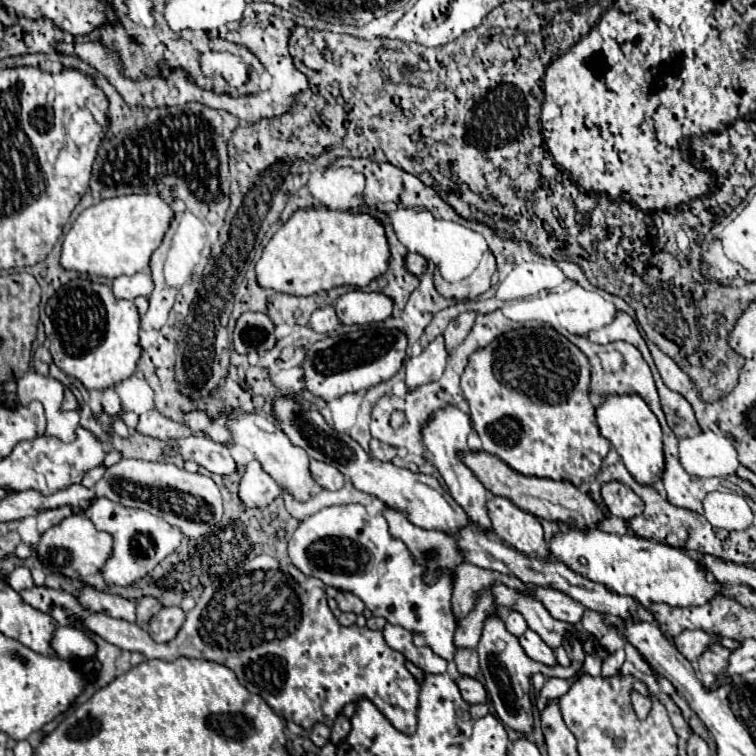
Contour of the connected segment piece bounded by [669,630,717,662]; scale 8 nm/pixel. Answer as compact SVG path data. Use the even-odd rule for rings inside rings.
M685 630L679 636L669 636L669 642L689 660L695 662L701 652L707 650L707 646L711 646L717 640L717 636L707 634L703 630Z

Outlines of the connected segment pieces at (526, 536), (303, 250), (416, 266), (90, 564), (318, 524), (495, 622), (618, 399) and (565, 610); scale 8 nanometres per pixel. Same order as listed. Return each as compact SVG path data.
M501 496L487 500L485 506L491 518L491 526L501 542L523 554L535 554L543 560L549 560L543 528L533 514L517 508L513 502Z
M327 208L299 210L295 212L267 242L261 258L255 264L257 284L263 288L271 288L289 296L311 296L319 292L327 292L337 286L355 286L363 288L373 278L381 276L389 262L389 244L385 238L383 226L369 214L349 214Z
M409 252L409 254L405 256L405 268L407 268L407 272L411 272L413 276L421 276L421 274L425 272L425 268L427 268L427 262L425 262L425 258L423 258L421 254Z
M71 514L39 536L35 556L49 572L59 572L67 578L85 578L99 572L99 568L111 556L111 548L113 548L113 538L107 532L95 530L95 526L85 516Z
M347 504L347 506L331 506L323 508L317 514L303 520L289 540L289 558L293 566L297 566L305 576L319 578L325 586L333 586L343 592L351 592L373 612L373 616L383 616L393 626L403 626L415 632L415 646L429 646L435 654L445 658L447 662L453 660L453 652L457 650L453 636L457 628L457 620L451 612L451 590L453 578L451 574L443 572L439 582L433 586L423 584L423 568L417 566L401 540L389 536L387 522L381 514L369 516L361 504Z
M491 616L485 622L481 642L477 646L481 672L485 676L485 688L489 692L489 698L493 702L493 708L501 722L509 728L513 728L519 734L531 734L533 732L533 704L529 698L531 692L531 676L535 672L549 674L549 668L543 664L533 662L527 658L523 648L519 646L519 640L505 630L505 624L501 618Z
M607 396L603 398L601 406L597 408L597 426L601 434L611 442L611 446L621 456L625 468L629 474L643 486L651 486L653 480L663 476L665 470L665 456L663 456L663 432L645 404L639 396Z
M535 588L535 590L519 590L523 596L531 596L535 600L539 600L547 612L555 618L555 620L563 620L569 624L579 624L581 616L583 616L583 606L577 604L575 600L571 600L569 596L565 596L563 592L551 590L551 588Z

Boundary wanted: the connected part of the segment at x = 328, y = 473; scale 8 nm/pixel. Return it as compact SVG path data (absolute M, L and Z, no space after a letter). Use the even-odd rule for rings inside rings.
M311 460L311 474L315 482L325 490L339 490L345 484L345 476L337 468L319 460Z

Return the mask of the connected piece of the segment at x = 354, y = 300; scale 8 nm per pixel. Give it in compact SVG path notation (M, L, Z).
M351 290L343 294L337 304L335 312L341 324L371 324L371 322L383 322L391 316L393 302L379 294L379 292L363 292L363 290Z

